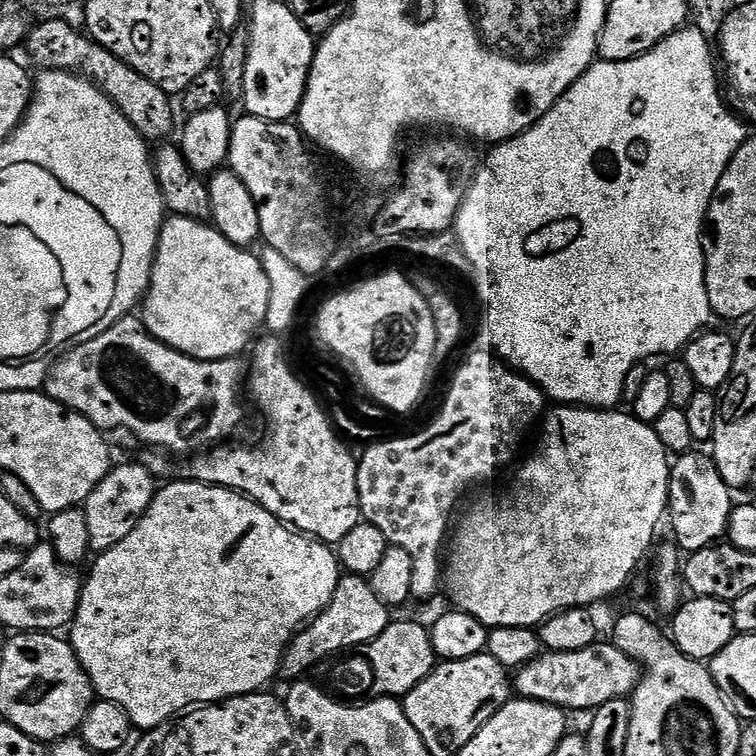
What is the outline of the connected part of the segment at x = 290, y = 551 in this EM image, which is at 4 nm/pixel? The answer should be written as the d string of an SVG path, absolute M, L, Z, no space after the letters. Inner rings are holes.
M182 480L179 482L168 482L168 484L159 489L156 497L150 502L150 506L146 510L146 514L138 522L138 526L134 526L134 530L130 530L130 534L126 534L126 538L122 538L122 542L118 542L114 547L108 548L104 552L99 553L91 561L92 573L86 576L80 590L80 601L78 602L78 610L76 618L70 625L70 643L72 649L76 652L76 657L81 666L86 670L86 674L92 683L92 691L101 700L109 700L118 706L122 706L122 710L126 710L126 714L130 718L133 729L151 730L157 728L160 724L165 724L167 720L173 719L197 706L206 704L218 704L221 700L229 700L235 696L248 696L251 692L258 692L267 689L268 683L280 672L280 663L284 660L284 652L288 645L292 643L292 637L305 627L313 618L320 615L323 608L328 607L334 598L334 590L338 586L342 575L340 561L333 549L327 544L323 544L321 540L313 540L311 536L304 535L303 532L297 532L283 524L278 518L274 518L274 514L270 514L262 506L258 506L254 500L248 499L241 492L232 492L229 488L218 488L214 484L197 484L191 480Z

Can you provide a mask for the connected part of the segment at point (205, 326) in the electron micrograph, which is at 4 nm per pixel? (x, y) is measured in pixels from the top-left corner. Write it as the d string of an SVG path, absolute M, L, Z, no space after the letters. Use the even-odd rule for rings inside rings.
M169 215L160 228L160 240L156 243L156 256L152 261L152 281L148 284L147 293L142 301L142 319L149 334L168 348L185 352L196 360L230 360L240 354L236 352L242 351L244 347L247 349L257 339L256 331L265 327L266 310L270 306L270 278L266 278L266 270L260 265L259 255L251 256L248 252L251 251L247 247L231 244L211 223Z

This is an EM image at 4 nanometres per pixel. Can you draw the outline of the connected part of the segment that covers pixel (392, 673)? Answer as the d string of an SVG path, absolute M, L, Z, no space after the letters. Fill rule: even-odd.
M391 621L386 630L371 641L364 652L374 671L374 686L371 693L375 697L391 696L402 698L433 671L438 657L433 650L432 638L429 629L416 622Z

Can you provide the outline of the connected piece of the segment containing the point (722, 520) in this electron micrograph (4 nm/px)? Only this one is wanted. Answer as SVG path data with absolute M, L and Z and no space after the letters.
M693 450L677 455L671 461L668 473L668 512L670 520L672 516L672 532L676 535L674 540L681 553L691 554L725 539L730 514L734 507L732 496L734 496L733 489L729 488L728 483L722 478L722 474L718 474L711 455L704 453L703 456L699 450Z

